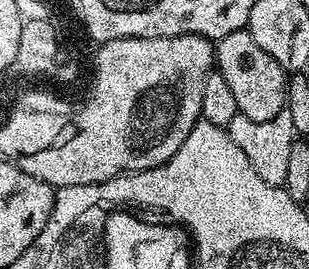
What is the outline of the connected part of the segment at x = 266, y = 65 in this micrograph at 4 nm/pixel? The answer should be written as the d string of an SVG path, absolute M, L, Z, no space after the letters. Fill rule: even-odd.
M249 28L232 31L232 35L224 35L216 43L216 69L217 72L224 75L224 83L228 83L228 88L232 90L232 96L236 98L236 107L238 108L238 111L248 119L256 119L256 123L264 123L264 119L272 119L272 115L276 115L280 110L286 107L287 70L282 69L280 63L276 63L276 59L272 59L272 55L268 55L268 51L264 51L264 47L260 47L260 43L256 43L256 39L252 39Z

